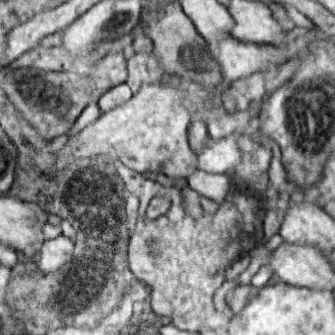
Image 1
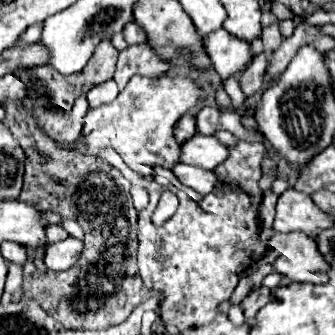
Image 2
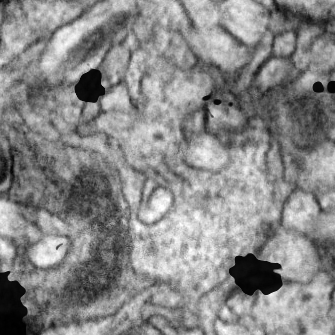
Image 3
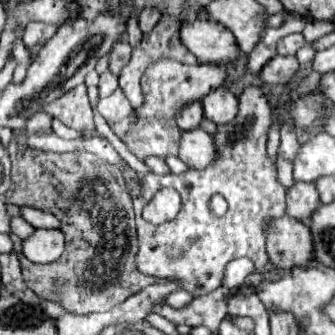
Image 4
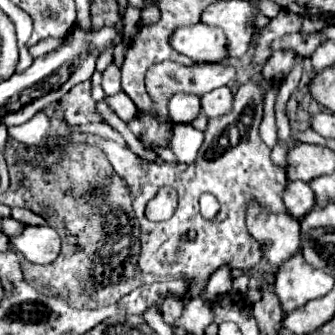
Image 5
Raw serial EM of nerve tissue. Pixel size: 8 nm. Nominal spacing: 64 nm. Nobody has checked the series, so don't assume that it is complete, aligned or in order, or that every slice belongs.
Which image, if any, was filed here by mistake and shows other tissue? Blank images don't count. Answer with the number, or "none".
none

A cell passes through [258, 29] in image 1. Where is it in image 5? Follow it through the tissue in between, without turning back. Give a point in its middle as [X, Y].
[236, 18]

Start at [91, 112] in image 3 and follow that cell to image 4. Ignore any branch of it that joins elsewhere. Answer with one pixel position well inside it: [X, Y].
[108, 83]

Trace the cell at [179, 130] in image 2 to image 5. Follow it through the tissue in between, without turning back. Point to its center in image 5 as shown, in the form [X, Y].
[184, 110]

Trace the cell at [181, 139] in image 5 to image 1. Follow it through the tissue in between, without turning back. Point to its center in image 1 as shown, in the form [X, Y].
[221, 158]

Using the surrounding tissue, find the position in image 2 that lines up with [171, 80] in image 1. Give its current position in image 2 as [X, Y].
[162, 78]

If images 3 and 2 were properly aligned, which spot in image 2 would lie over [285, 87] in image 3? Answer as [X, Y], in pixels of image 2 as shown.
[275, 85]

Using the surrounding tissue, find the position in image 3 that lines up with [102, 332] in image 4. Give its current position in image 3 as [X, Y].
[107, 334]

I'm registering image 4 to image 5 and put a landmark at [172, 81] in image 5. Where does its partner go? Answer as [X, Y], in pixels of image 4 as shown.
[171, 78]

